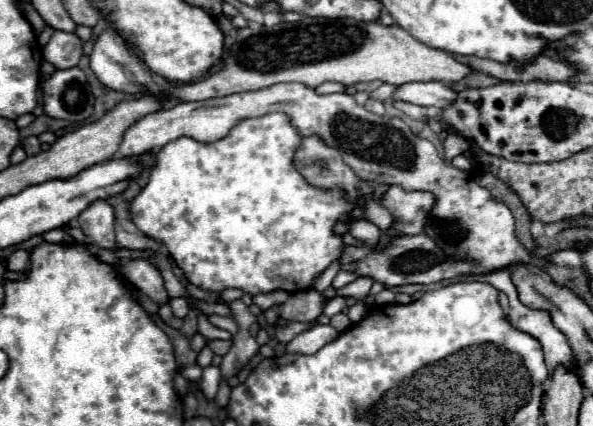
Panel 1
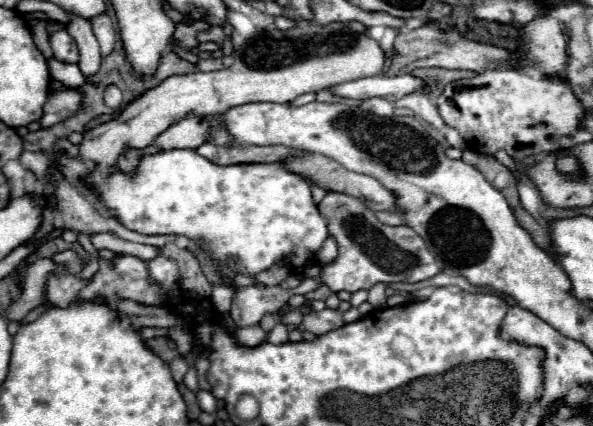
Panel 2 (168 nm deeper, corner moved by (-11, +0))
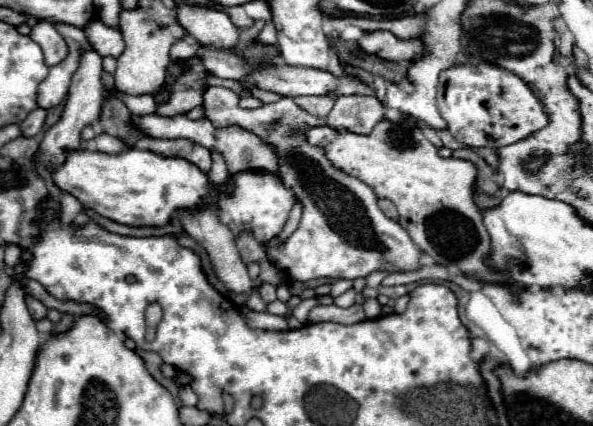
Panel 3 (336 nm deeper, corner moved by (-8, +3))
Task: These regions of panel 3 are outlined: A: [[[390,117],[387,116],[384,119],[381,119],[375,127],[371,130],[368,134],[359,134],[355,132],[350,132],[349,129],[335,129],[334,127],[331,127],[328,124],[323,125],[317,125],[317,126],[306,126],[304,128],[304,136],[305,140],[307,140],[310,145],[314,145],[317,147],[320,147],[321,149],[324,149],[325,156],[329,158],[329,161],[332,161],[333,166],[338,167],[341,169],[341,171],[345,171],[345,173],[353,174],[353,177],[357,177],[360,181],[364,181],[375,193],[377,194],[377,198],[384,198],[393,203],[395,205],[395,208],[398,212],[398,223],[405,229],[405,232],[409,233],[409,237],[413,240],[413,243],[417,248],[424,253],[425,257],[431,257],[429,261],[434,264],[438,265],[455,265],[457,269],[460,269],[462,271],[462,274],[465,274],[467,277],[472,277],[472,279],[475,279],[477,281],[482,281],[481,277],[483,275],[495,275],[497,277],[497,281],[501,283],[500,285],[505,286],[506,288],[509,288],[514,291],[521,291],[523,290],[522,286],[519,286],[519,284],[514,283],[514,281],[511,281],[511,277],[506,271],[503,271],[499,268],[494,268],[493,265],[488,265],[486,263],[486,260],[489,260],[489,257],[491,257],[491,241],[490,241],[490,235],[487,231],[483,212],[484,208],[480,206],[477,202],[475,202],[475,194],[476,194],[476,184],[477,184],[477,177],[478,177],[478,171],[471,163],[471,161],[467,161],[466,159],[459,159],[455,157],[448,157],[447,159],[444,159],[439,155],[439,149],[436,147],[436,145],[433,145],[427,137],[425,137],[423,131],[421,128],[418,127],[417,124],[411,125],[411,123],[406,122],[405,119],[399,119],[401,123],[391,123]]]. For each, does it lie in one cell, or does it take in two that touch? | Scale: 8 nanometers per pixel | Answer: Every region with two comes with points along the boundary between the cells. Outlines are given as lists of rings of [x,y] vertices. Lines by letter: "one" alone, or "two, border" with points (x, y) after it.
A: one

